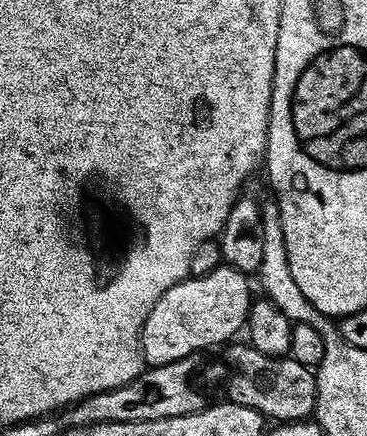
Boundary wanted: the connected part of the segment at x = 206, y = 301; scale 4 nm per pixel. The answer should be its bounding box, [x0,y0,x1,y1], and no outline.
[144,265,254,340]

